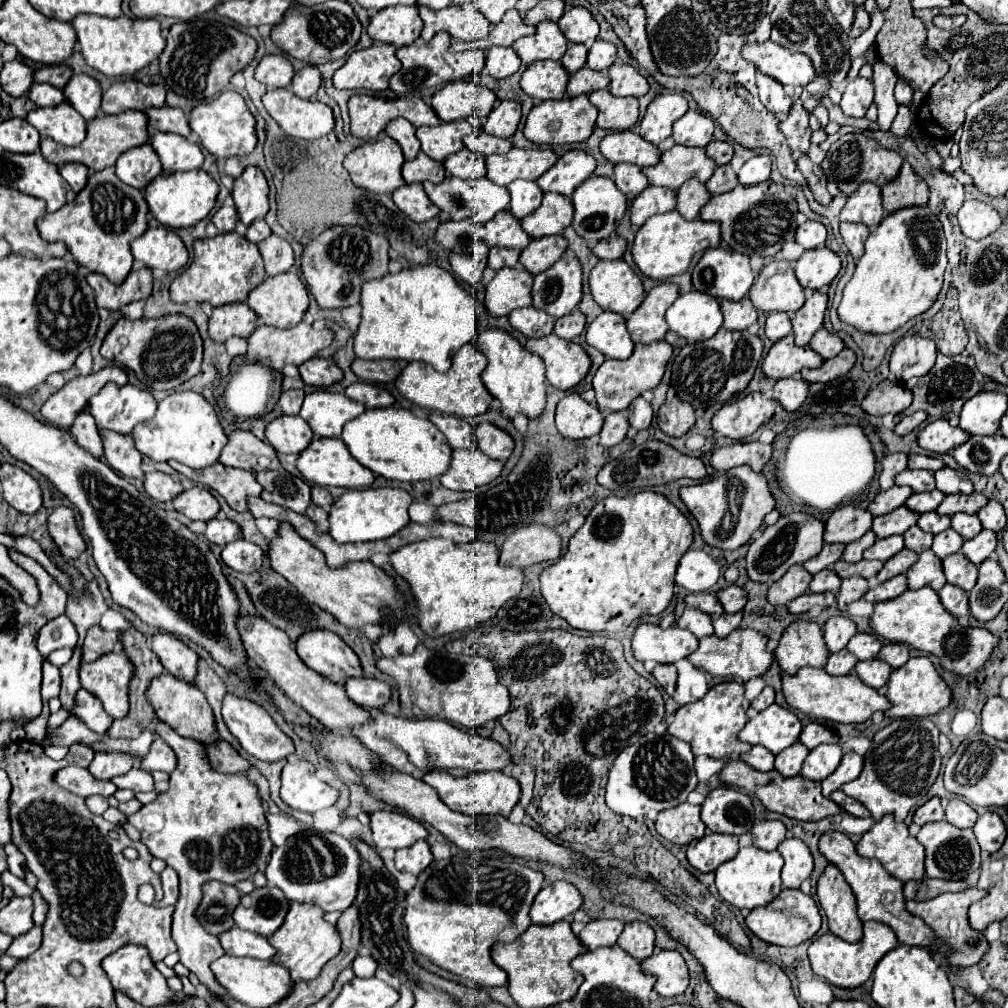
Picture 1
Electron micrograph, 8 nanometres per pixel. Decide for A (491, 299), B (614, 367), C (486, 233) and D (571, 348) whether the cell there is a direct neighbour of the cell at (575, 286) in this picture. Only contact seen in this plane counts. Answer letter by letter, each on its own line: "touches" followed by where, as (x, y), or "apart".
A: touches (531, 291)
B: apart
C: apart
D: apart

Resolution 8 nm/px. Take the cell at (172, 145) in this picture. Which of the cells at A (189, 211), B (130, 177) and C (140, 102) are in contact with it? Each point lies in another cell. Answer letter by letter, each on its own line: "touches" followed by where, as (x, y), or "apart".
A: touches (183, 171)
B: touches (157, 156)
C: apart

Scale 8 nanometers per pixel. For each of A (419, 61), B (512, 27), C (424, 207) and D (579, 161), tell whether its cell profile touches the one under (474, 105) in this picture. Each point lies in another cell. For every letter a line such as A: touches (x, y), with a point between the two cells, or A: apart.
A: touches (448, 82)
B: apart
C: apart
D: apart

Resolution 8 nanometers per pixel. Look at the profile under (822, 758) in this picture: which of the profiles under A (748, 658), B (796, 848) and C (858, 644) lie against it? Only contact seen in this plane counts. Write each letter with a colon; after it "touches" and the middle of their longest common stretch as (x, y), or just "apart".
A: apart
B: apart
C: apart

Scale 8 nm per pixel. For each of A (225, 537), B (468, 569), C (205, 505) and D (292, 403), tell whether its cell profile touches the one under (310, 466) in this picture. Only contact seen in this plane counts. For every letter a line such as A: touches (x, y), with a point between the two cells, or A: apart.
A: apart
B: apart
C: apart
D: apart

